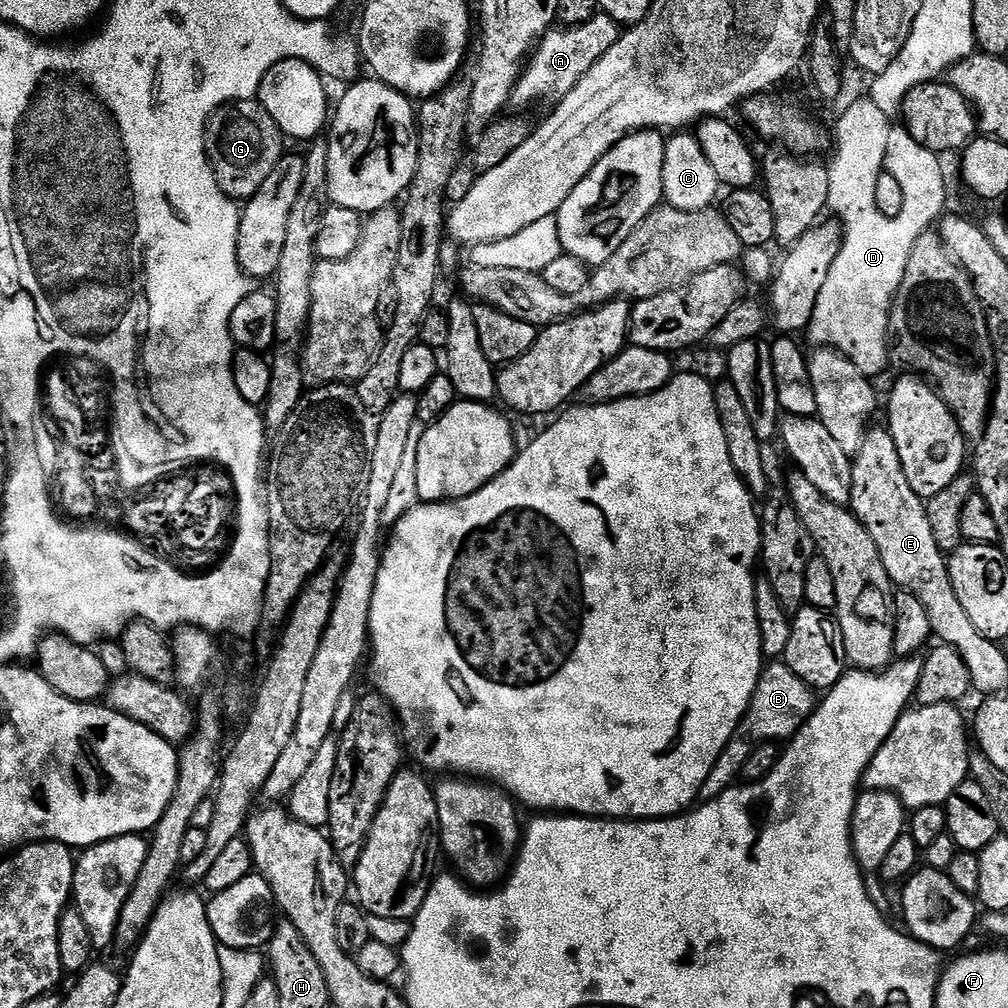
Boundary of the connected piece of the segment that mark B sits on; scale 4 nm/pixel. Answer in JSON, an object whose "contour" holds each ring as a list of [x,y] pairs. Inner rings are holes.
{"contour":[[[768,662],[760,669],[758,686],[754,686],[752,701],[748,707],[748,713],[744,716],[743,727],[748,728],[748,736],[737,734],[731,742],[722,750],[718,762],[714,762],[714,770],[706,778],[699,794],[701,801],[707,802],[718,798],[733,787],[741,779],[746,758],[750,758],[754,742],[787,742],[795,736],[796,731],[812,717],[816,711],[818,696],[809,688],[794,670],[790,670],[782,662]],[[737,779],[737,780],[736,780]]]}

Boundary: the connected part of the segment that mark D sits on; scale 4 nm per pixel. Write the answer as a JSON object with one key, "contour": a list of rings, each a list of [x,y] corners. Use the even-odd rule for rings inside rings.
{"contour":[[[868,94],[850,101],[844,113],[836,120],[834,151],[828,164],[830,194],[827,211],[843,224],[844,241],[842,250],[838,250],[838,258],[834,258],[834,266],[830,266],[830,274],[822,285],[822,294],[818,294],[818,306],[814,306],[812,320],[806,329],[806,336],[813,340],[813,345],[841,352],[847,360],[853,360],[858,370],[869,378],[876,378],[890,364],[888,319],[892,313],[892,297],[896,295],[906,274],[906,262],[910,262],[910,250],[914,250],[914,242],[918,242],[920,235],[941,219],[948,200],[946,174],[941,162],[943,159],[915,142],[907,128],[897,126],[892,129],[892,123]],[[885,171],[897,179],[902,189],[902,209],[895,218],[886,218],[886,214],[878,210],[878,202],[874,202],[874,186],[878,186],[878,178]]]}

